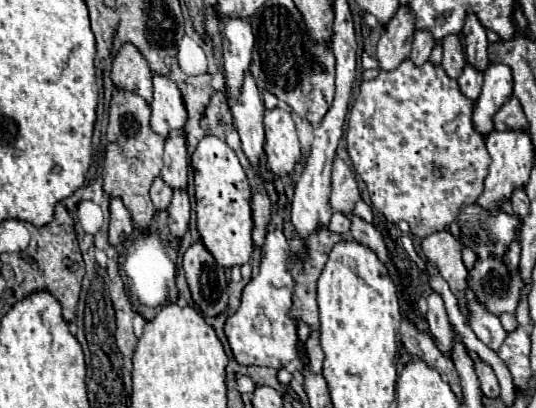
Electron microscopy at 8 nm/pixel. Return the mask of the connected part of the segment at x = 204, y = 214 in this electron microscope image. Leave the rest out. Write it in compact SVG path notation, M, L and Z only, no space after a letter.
M209 133L199 141L191 155L191 165L195 169L197 229L203 245L221 267L245 265L253 253L251 185L237 153L225 143L225 139Z

